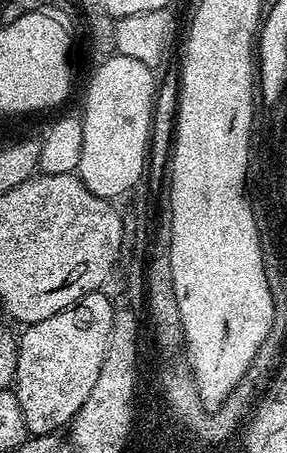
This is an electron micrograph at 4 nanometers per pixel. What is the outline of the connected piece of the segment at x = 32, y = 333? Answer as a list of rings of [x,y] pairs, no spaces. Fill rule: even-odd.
[[[102,290],[89,292],[78,303],[52,314],[52,318],[25,325],[26,333],[21,333],[18,341],[16,391],[31,436],[49,436],[62,430],[58,428],[65,429],[87,401],[88,394],[100,377],[100,368],[104,365],[105,354],[109,348],[116,309],[115,301],[110,301],[104,293]]]

